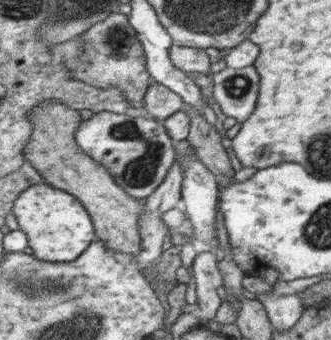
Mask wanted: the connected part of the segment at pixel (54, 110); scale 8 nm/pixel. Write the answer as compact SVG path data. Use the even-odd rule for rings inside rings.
M59 100L46 101L45 111L35 112L31 146L27 146L27 161L53 188L65 190L77 197L93 218L98 240L113 253L137 257L143 248L143 225L140 225L141 204L123 189L101 163L95 161L77 142L77 127L83 122L79 110L69 108Z

